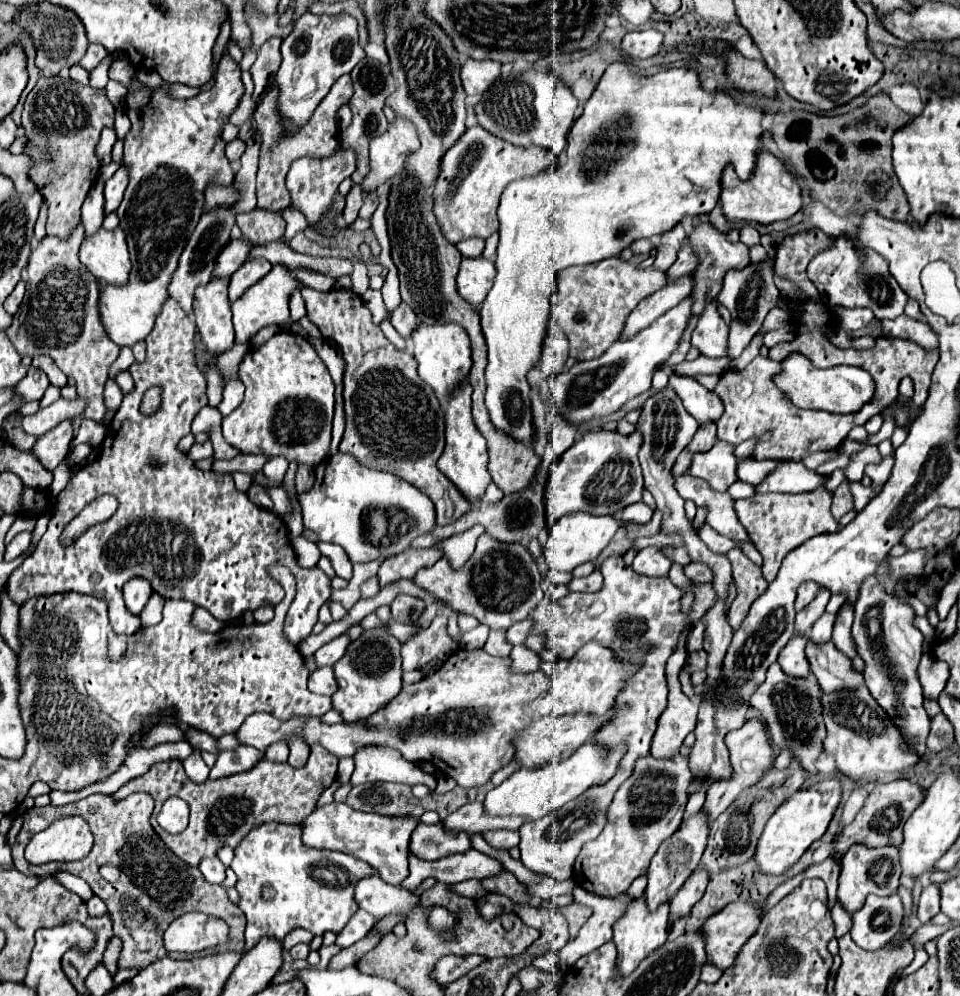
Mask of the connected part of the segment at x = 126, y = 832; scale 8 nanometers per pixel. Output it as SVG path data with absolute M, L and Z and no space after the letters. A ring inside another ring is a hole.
M93 794L93 796L87 796L87 798L67 804L67 806L53 806L53 804L43 806L43 808L33 806L31 810L27 810L19 818L15 818L15 822L7 834L7 842L13 850L13 864L19 872L29 874L29 876L43 878L43 876L49 876L49 874L55 874L61 870L61 872L69 872L69 874L83 878L91 886L91 890L107 904L107 910L113 920L113 932L123 942L119 968L143 970L151 962L167 956L167 952L163 948L163 932L175 918L179 918L187 912L205 912L205 914L219 916L221 920L225 920L229 924L229 940L223 946L219 946L217 950L219 952L245 952L245 948L243 948L243 926L245 926L243 912L227 898L225 888L205 882L199 868L191 868L185 862L181 862L181 858L177 858L161 842L161 838L153 832L153 828L149 824L151 812L153 812L153 800L149 794L131 794L121 802L115 802L111 796ZM73 814L83 816L89 822L91 832L95 836L95 844L88 856L79 862L67 862L67 864L59 864L59 862L47 862L41 866L27 864L27 860L23 858L23 852L25 852L25 846L31 840L31 836L35 832L45 830L57 818L65 818L65 816L73 816ZM105 864L117 866L121 870L121 876L117 882L107 884L101 878L99 868Z

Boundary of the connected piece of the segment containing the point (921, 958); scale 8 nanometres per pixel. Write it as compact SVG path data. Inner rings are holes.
M917 950L917 952L915 952L913 962L911 962L907 968L903 968L903 970L899 972L899 978L905 978L905 976L909 976L909 974L917 972L925 962L927 962L927 952L925 952L925 950Z

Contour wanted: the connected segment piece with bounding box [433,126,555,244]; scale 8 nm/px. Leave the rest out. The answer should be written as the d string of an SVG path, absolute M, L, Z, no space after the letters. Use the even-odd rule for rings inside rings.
M481 126L469 128L459 138L459 142L453 148L449 148L447 154L443 156L441 174L433 186L433 198L435 198L433 212L443 228L445 238L451 244L457 244L459 240L471 236L489 238L493 232L499 230L497 206L505 186L517 178L539 174L541 170L549 168L553 160L555 154L551 154L551 150L547 148L513 146L489 134Z

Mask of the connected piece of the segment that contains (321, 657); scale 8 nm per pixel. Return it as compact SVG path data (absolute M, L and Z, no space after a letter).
M347 634L327 642L323 648L319 648L315 652L315 660L317 660L317 666L333 666L339 658L343 658L347 646L351 644L351 638Z

